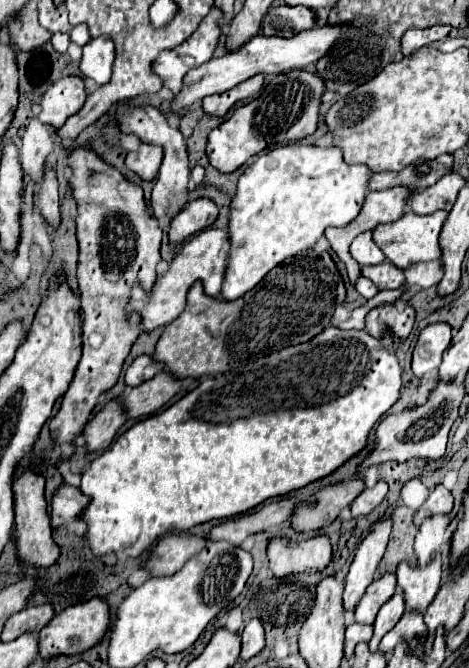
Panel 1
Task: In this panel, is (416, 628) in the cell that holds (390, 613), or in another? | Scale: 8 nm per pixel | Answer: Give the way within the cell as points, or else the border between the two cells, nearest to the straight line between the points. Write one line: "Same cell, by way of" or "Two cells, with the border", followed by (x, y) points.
Two cells, with the border (379, 651), (379, 644), (380, 641), (384, 638), (384, 635), (392, 631), (392, 629), (394, 629), (396, 623), (400, 621), (402, 615), (406, 611)

